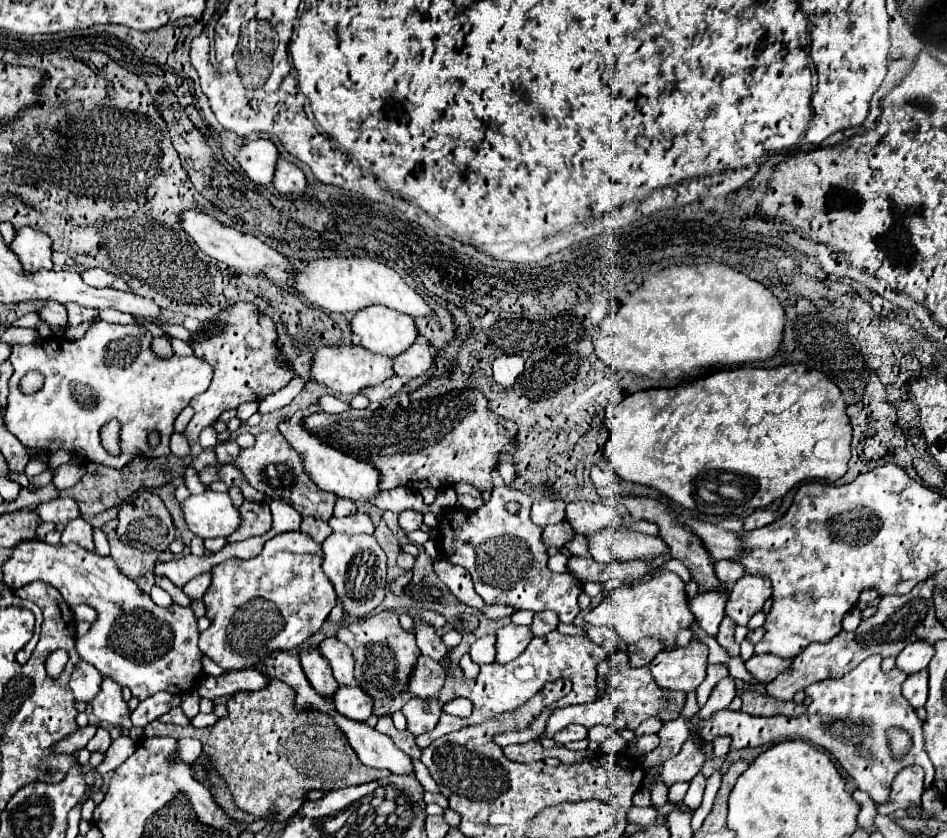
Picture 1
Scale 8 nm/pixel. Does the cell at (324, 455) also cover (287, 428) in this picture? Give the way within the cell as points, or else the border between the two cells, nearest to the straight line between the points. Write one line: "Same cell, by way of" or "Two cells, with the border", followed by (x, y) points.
Same cell, by way of (306, 443)

